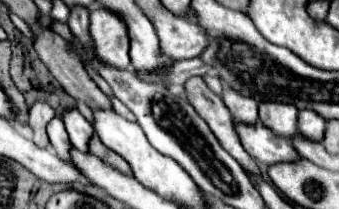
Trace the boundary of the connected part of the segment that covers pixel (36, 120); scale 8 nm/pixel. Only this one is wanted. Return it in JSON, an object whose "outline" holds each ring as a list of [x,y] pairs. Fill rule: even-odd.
{"outline":[[[34,101],[30,105],[30,127],[32,127],[32,141],[38,147],[46,147],[48,145],[48,135],[46,135],[46,113],[48,113],[48,121],[56,115],[56,111],[46,103],[46,101]]]}

